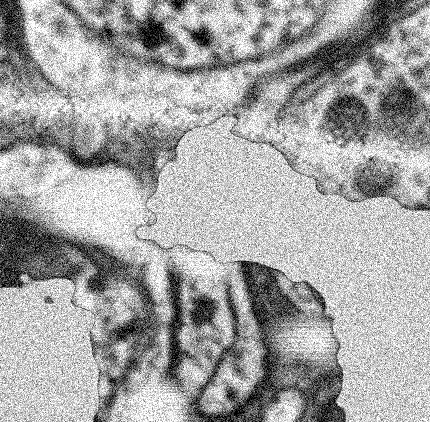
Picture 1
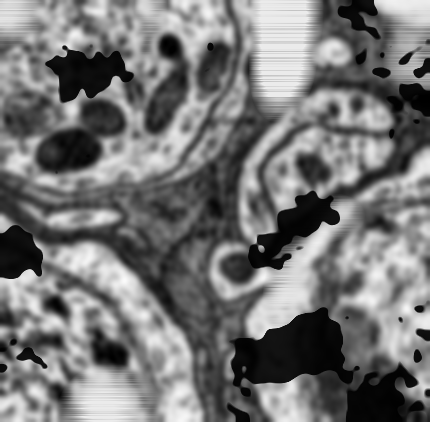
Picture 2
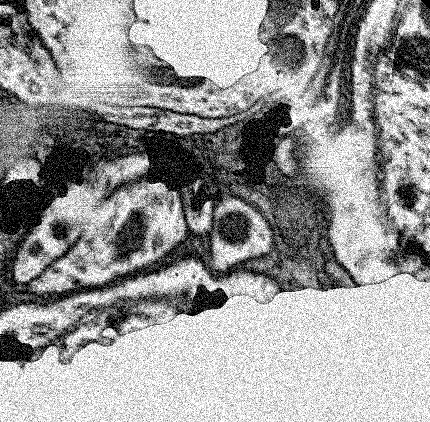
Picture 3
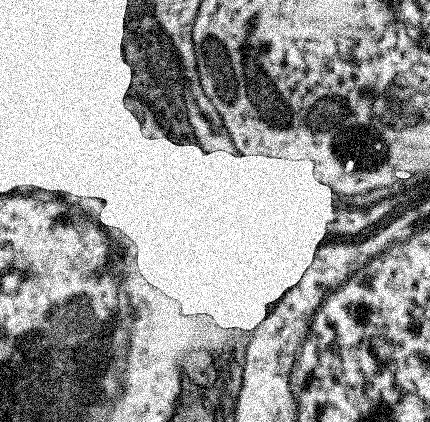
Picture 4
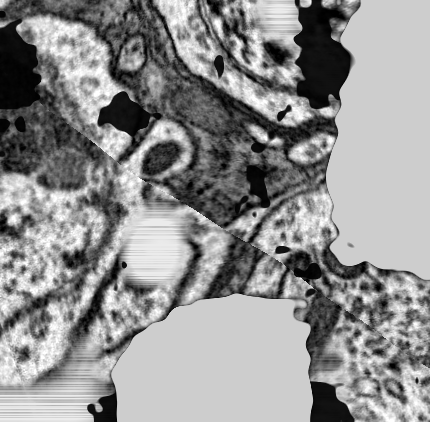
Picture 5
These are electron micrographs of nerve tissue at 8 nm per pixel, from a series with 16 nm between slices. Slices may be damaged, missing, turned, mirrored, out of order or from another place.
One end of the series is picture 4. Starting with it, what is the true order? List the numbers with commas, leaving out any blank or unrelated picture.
4, 5, 3, 2, 1

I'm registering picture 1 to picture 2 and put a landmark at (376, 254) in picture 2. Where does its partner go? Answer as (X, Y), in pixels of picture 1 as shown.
(104, 310)

